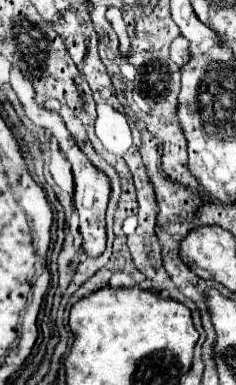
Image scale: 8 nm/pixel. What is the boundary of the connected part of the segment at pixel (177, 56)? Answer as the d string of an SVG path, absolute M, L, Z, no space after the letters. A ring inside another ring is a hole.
M177 36L173 42L171 42L171 60L177 64L177 66L183 66L187 60L189 60L189 42L183 38L183 36Z

